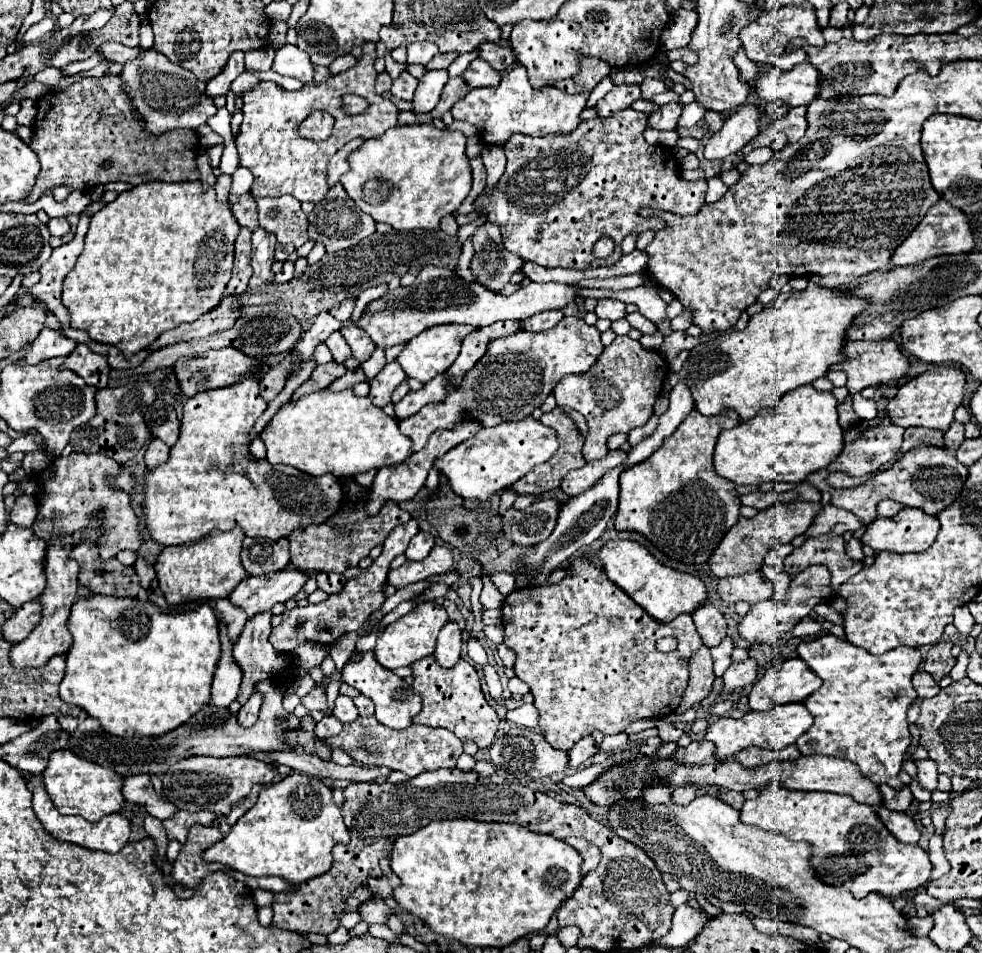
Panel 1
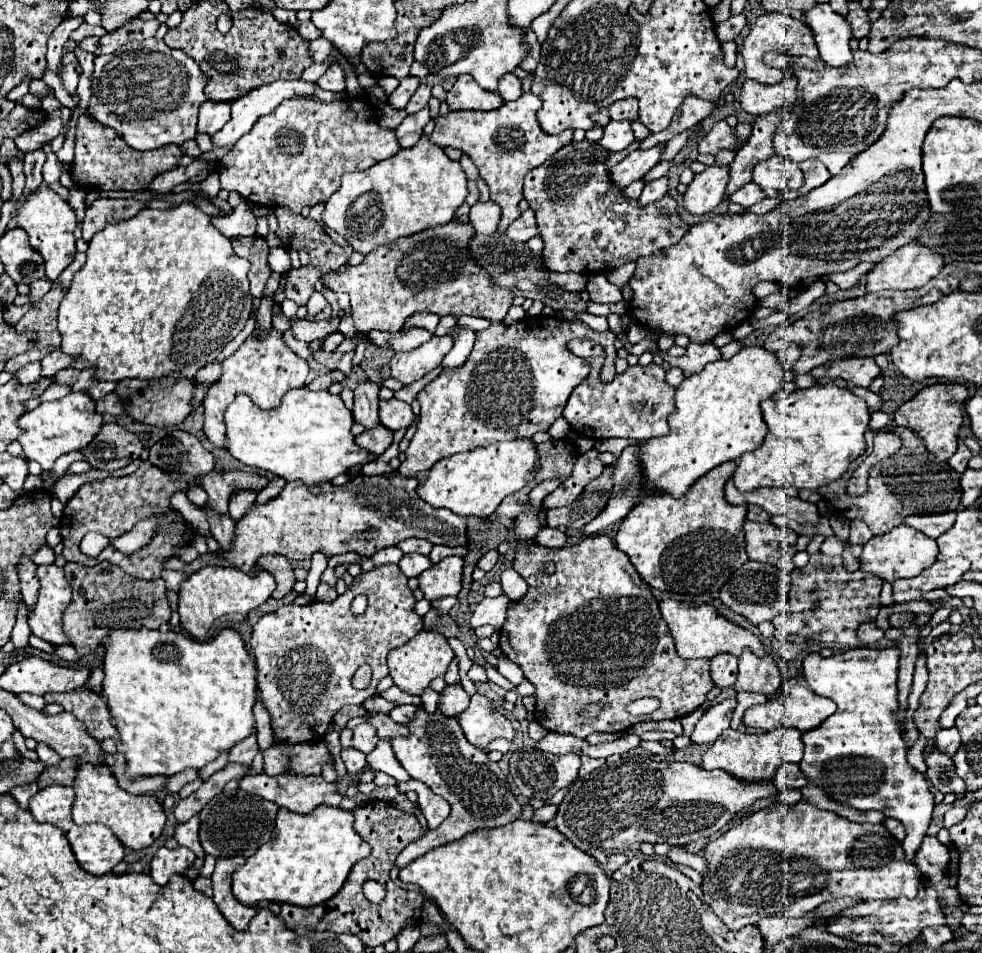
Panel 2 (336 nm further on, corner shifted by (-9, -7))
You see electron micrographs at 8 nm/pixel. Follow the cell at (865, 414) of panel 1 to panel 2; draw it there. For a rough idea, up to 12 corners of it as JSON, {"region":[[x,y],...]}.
{"region":[[874,411],[869,421],[872,430],[884,429],[890,417],[884,411]]}

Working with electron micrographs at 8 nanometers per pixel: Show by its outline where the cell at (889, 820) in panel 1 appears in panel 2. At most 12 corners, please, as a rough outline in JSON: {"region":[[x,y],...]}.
{"region":[[936,837],[922,841],[918,869],[932,883],[944,879],[948,847]]}

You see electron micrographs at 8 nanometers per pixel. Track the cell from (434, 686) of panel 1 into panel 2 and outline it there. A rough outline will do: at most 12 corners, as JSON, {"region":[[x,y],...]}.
{"region":[[480,693],[458,715],[466,739],[484,749],[514,739],[512,723]]}

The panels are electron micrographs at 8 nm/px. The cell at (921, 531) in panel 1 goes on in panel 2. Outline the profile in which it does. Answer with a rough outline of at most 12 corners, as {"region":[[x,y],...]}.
{"region":[[908,525],[864,545],[862,571],[894,583],[920,575],[938,545]]}

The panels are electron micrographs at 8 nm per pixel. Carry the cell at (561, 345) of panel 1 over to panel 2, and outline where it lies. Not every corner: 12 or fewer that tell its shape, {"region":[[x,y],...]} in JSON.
{"region":[[548,315],[478,331],[466,363],[418,393],[398,473],[530,439],[590,373]]}

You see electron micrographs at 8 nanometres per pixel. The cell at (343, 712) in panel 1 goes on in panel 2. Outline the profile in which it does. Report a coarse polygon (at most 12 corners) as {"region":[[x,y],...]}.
{"region":[[370,723],[354,727],[354,749],[368,755],[378,743]]}

